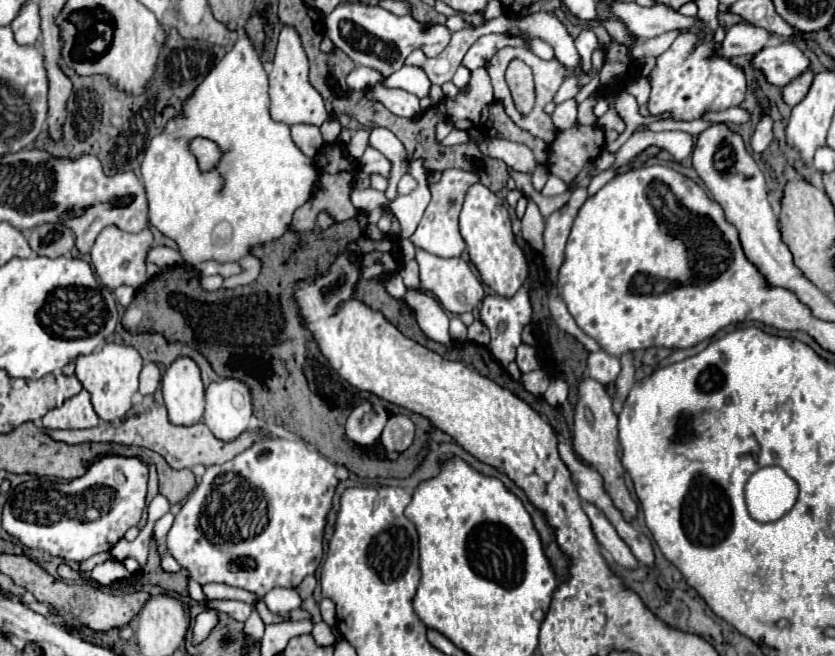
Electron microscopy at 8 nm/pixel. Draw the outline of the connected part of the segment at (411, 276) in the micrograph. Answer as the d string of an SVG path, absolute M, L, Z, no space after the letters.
M415 260L403 264L401 276L403 276L403 280L405 280L407 290L419 290L419 288L421 288L421 282L419 282L419 266L417 266Z

